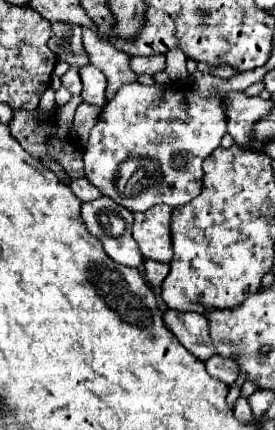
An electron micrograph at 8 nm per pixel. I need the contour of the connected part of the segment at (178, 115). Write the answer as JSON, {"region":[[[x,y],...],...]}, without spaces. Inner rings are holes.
{"region":[[[131,83],[121,87],[117,95],[103,107],[97,125],[91,129],[83,155],[85,175],[89,183],[93,183],[105,197],[111,197],[117,205],[129,209],[131,213],[147,211],[159,203],[165,203],[169,207],[181,207],[201,193],[203,185],[201,163],[209,153],[213,153],[219,147],[225,131],[227,121],[225,121],[223,95],[201,97],[191,89],[179,89],[175,85],[155,83],[149,87]],[[131,159],[137,161],[137,165],[133,169],[133,175],[123,179],[121,163]]]}

